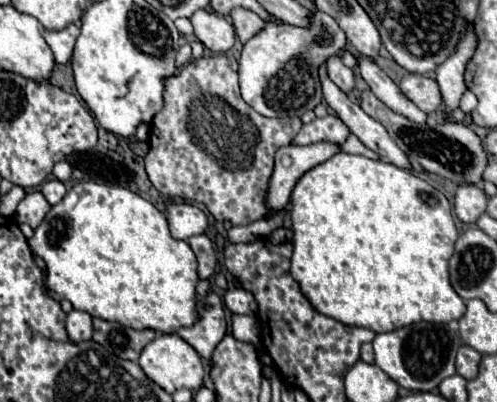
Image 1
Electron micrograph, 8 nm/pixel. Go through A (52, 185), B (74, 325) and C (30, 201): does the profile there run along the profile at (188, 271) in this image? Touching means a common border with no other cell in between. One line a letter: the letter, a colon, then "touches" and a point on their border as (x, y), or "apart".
A: touches (62, 198)
B: touches (84, 312)
C: touches (43, 218)

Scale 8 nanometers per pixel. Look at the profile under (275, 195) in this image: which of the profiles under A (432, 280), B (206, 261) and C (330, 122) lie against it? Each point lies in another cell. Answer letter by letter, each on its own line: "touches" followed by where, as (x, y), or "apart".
A: touches (306, 172)
B: apart
C: touches (317, 142)

